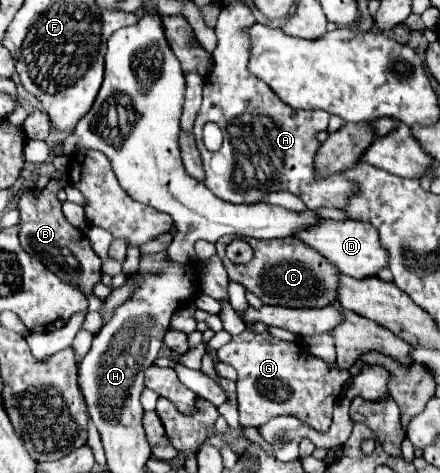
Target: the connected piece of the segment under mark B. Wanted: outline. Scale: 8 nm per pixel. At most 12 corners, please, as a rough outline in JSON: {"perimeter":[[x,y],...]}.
{"perimeter":[[49,181],[19,199],[21,245],[91,295],[101,259],[65,221]]}

